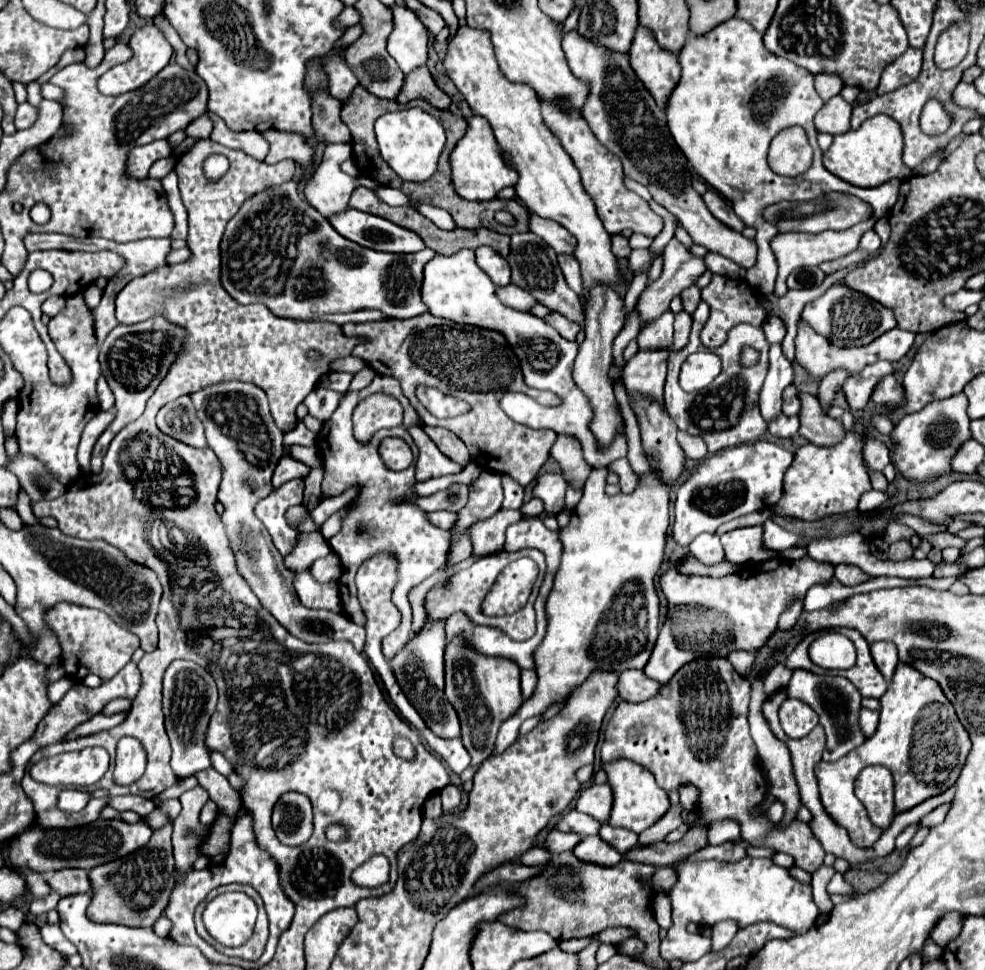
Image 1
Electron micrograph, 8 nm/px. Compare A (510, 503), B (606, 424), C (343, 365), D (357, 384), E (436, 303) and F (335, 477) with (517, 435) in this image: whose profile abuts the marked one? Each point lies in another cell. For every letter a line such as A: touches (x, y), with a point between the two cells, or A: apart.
A: touches (513, 480)
B: apart
C: touches (359, 358)
D: touches (372, 368)
E: touches (511, 349)
F: touches (402, 392)

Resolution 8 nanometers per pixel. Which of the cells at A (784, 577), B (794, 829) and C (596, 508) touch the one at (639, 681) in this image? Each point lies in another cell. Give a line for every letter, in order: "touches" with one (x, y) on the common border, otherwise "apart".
A: touches (650, 677)
B: touches (644, 699)
C: touches (631, 668)

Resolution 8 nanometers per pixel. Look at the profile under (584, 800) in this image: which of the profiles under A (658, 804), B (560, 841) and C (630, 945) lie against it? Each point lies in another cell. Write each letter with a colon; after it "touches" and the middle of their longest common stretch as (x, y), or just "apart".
A: touches (612, 800)
B: apart
C: apart

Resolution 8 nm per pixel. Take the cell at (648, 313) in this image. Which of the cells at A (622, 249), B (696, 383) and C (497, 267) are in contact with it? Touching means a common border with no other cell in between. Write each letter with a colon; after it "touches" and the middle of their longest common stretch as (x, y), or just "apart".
A: apart
B: apart
C: apart

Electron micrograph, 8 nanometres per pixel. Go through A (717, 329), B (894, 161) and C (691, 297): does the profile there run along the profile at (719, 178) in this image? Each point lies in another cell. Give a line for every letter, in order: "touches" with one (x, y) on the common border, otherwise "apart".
A: touches (752, 286)
B: touches (852, 183)
C: apart

